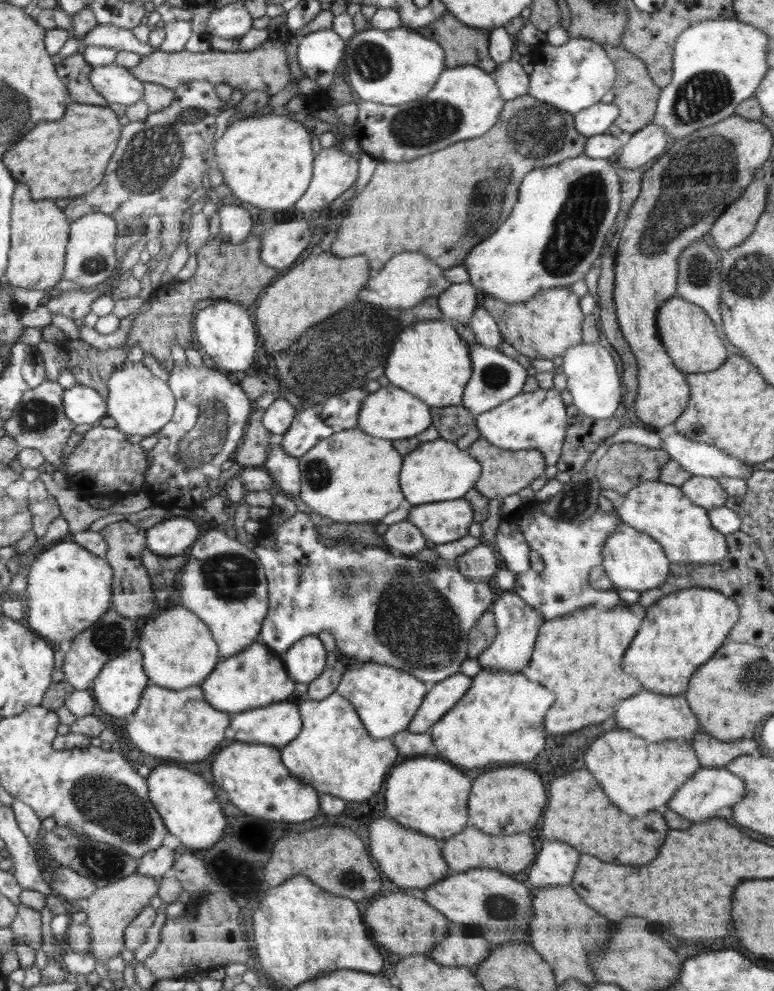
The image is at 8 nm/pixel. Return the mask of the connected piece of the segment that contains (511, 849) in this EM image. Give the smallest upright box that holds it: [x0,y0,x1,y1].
[441,826,536,875]

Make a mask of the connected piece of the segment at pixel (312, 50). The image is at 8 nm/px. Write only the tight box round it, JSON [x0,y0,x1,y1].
[298,29,346,90]

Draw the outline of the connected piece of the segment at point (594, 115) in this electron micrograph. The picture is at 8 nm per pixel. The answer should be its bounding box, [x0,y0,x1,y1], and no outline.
[573,102,618,137]

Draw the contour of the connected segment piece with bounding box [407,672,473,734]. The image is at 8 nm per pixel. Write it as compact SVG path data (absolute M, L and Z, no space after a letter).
M458 672L437 682L426 693L407 730L414 734L428 732L466 694L472 679Z

